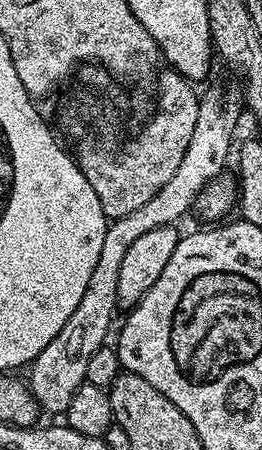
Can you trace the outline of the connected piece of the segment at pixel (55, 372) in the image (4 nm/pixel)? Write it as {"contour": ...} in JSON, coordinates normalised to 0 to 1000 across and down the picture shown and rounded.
{"contour":[[[824,204],[802,207],[798,213],[767,211],[756,236],[756,271],[740,278],[740,300],[725,307],[725,324],[710,324],[710,342],[695,342],[695,362],[679,369],[679,378],[664,378],[664,396],[649,396],[649,404],[634,404],[634,413],[618,413],[618,422],[603,422],[603,431],[588,431],[588,440],[573,440],[573,449],[553,449],[550,456],[527,458],[527,467],[508,467],[504,473],[416,496],[405,529],[389,529],[389,556],[374,564],[374,584],[363,587],[355,604],[344,607],[344,629],[328,633],[328,644],[298,671],[298,682],[282,689],[282,698],[267,698],[252,724],[237,724],[237,733],[221,733],[221,751],[206,751],[206,760],[191,760],[191,769],[176,769],[176,778],[160,778],[160,787],[145,787],[145,796],[122,802],[115,811],[122,829],[99,836],[107,860],[118,862],[130,884],[153,896],[153,904],[172,918],[256,918],[267,893],[282,887],[282,876],[328,849],[328,811],[344,807],[359,778],[401,771],[408,756],[397,753],[408,751],[412,736],[427,729],[427,709],[439,707],[443,693],[450,696],[458,673],[450,607],[466,593],[466,571],[477,569],[481,556],[496,556],[504,540],[538,520],[557,520],[573,511],[603,511],[603,502],[683,500],[683,489],[714,471],[737,469],[748,440],[794,411],[794,402],[859,380],[855,362],[866,360],[870,336],[885,329],[885,300],[897,298],[901,282],[916,276],[916,240],[924,249],[920,224],[901,222],[866,222],[863,216],[840,216]]]}

